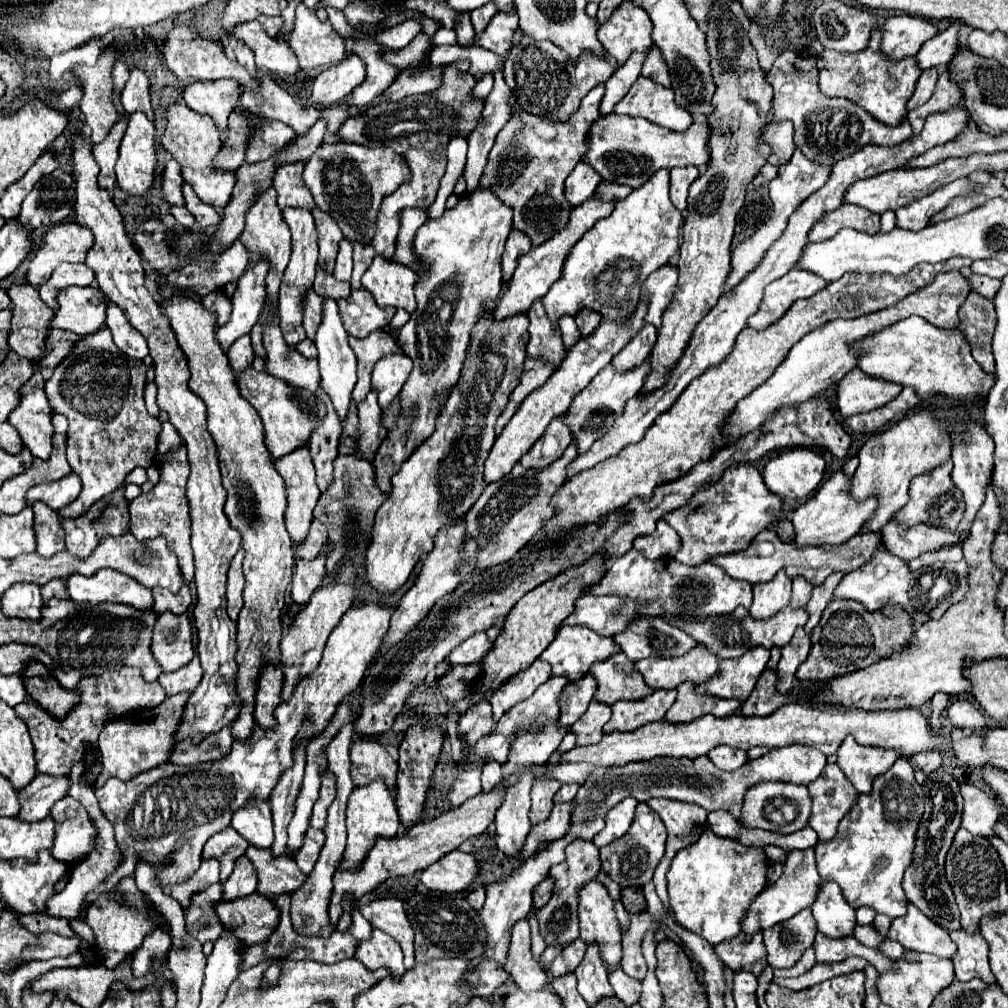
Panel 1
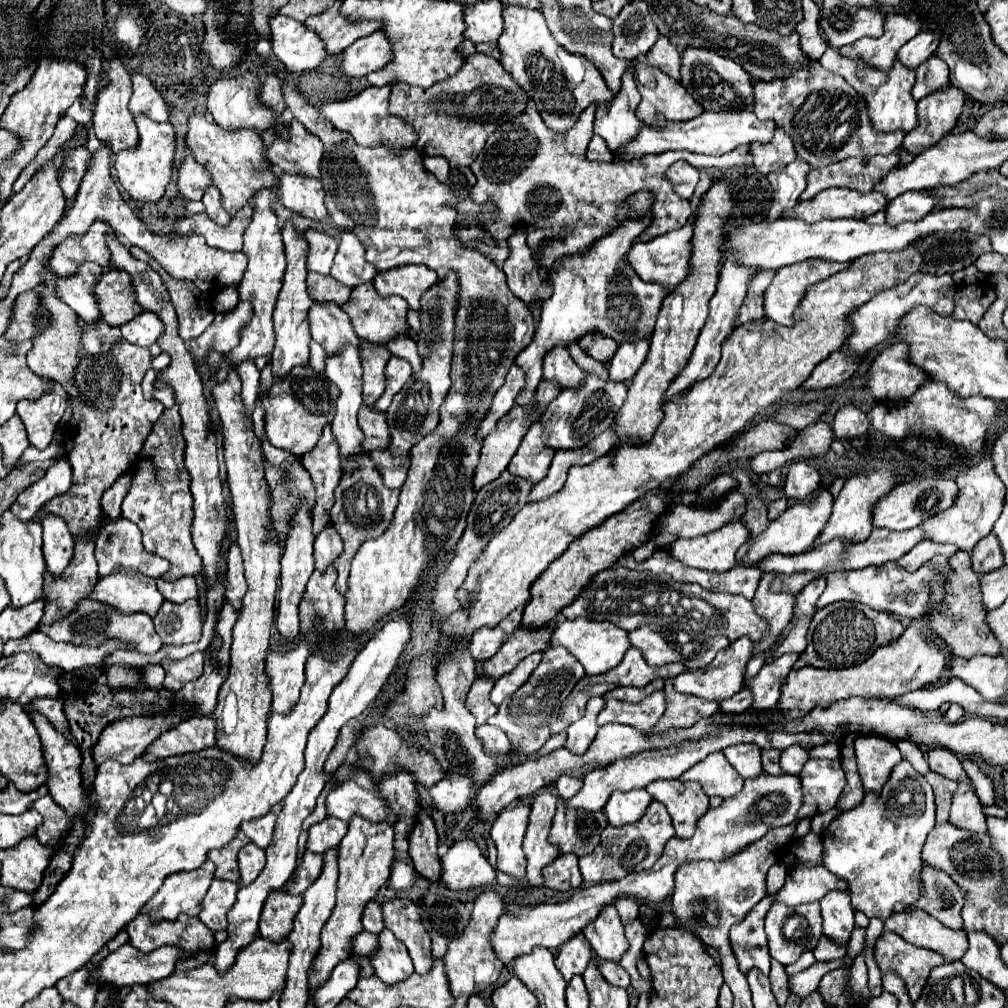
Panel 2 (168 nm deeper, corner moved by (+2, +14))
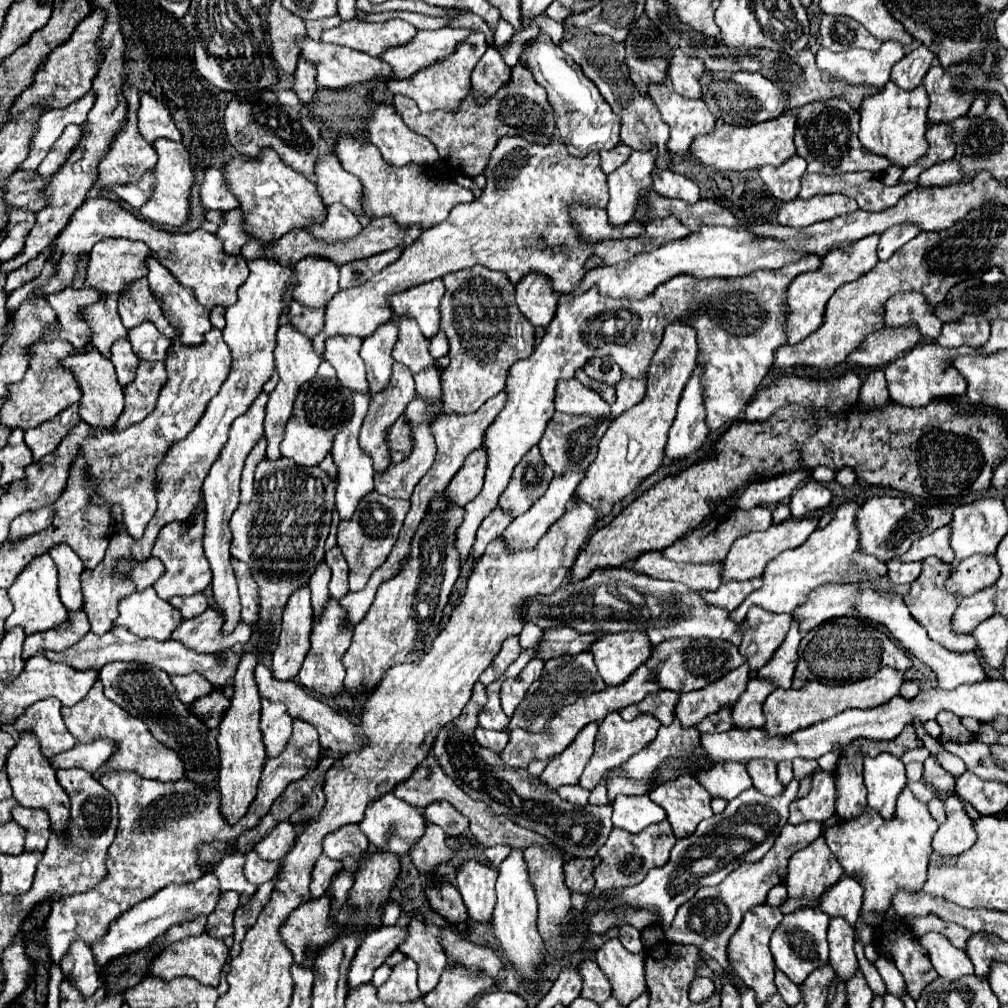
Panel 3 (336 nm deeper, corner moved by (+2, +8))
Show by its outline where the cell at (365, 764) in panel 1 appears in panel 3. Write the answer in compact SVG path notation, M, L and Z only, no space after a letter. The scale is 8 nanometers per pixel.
M426 820L424 834L412 844L410 858L414 866L424 874L432 876L438 870L438 864L448 860L452 856L452 850L446 846L446 834L440 830L440 826Z

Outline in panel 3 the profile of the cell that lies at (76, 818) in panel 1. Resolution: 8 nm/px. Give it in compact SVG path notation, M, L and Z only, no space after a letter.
M18 804L16 810L12 810L12 818L28 832L24 850L44 850L46 848L46 842L50 836L50 816L44 810L24 808Z

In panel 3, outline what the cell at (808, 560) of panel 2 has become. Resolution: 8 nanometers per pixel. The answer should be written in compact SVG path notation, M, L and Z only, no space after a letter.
M946 526L940 530L934 530L932 534L918 538L906 554L896 556L900 562L912 562L912 560L924 560L928 556L938 556L942 562L954 562L952 548L948 546L948 530Z

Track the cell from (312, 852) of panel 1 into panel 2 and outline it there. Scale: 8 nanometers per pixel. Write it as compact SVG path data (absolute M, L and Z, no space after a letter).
M330 816L322 824L316 824L310 828L308 850L324 854L328 852L328 848L336 848L346 832L348 832L348 822L342 822Z

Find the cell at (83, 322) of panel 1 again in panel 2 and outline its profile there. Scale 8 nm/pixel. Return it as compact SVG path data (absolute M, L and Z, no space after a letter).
M120 270L104 272L102 280L96 284L96 298L102 320L110 326L122 326L144 312L144 308L136 304L136 296L132 296L132 278Z

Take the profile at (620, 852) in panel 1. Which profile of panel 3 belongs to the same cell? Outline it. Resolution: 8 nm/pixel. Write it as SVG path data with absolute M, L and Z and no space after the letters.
M668 820L652 824L638 834L630 834L620 828L614 828L610 832L606 844L598 850L600 864L594 868L594 880L596 880L594 888L598 892L608 892L608 890L620 890L624 886L642 882L644 876L648 874L648 870L652 870L656 866L664 866L668 862L670 850L674 844L676 844L676 838L672 834L672 828L668 826Z

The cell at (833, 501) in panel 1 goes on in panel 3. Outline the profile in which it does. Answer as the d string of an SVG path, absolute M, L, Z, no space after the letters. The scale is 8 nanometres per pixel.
M790 518L790 520L782 522L782 524L772 524L772 526L770 526L768 530L764 530L764 532L752 532L752 534L748 534L748 536L738 538L738 540L732 544L732 548L730 548L730 552L728 552L726 560L724 560L722 578L724 578L726 582L728 582L728 580L740 580L740 582L744 582L744 580L752 580L752 578L762 576L766 564L768 564L772 558L776 558L776 556L778 556L780 552L784 552L784 550L802 546L802 544L806 542L806 538L808 538L816 528L818 528L818 518L802 518L802 520Z

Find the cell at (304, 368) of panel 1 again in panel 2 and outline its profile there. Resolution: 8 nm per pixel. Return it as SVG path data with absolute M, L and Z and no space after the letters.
M276 188L272 190L260 190L250 204L254 206L254 216L252 222L244 234L244 254L248 256L248 270L242 278L242 282L238 284L238 296L240 300L248 300L252 304L252 320L246 324L244 332L240 332L240 344L230 352L228 356L228 364L222 364L222 368L218 370L216 380L210 380L204 384L204 396L208 400L210 406L210 420L212 420L212 432L216 432L218 428L218 412L214 410L214 396L212 396L212 388L226 380L228 376L228 368L236 368L240 362L244 360L256 360L258 356L270 356L272 348L274 348L274 330L272 330L272 308L276 304L280 286L282 286L282 278L284 278L284 270L286 270L286 256L284 256L284 244L282 244L282 236L278 230L278 218L272 212L272 204L278 202L278 192Z

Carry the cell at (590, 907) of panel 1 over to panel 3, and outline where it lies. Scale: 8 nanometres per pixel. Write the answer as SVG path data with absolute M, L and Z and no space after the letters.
M616 936L608 938L604 946L596 950L596 962L608 976L614 998L618 998L620 1004L628 1006L636 996L646 992L644 956L630 954Z

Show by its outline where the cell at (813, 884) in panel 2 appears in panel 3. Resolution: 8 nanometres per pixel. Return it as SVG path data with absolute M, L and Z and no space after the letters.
M850 876L840 878L816 900L818 910L826 912L828 916L842 916L852 926L858 920L860 906L862 906L862 886Z

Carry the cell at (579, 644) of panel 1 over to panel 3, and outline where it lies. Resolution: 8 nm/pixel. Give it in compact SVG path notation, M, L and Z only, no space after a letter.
M616 632L616 634L602 634L600 638L596 638L590 644L590 654L594 656L594 664L598 668L600 678L608 686L616 686L616 684L624 682L642 662L648 660L650 648L652 648L652 644L648 638L644 638L642 632Z

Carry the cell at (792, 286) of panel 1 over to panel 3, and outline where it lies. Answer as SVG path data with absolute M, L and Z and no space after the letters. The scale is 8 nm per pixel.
M870 234L870 236L854 242L852 250L846 250L844 254L828 252L822 258L822 264L820 264L818 270L798 274L790 282L790 286L786 290L786 304L784 304L788 308L788 312L786 312L786 338L788 338L788 344L798 344L808 334L812 334L814 330L820 328L820 322L822 322L822 316L824 316L824 306L826 306L828 298L834 294L836 288L840 288L846 282L856 280L858 276L866 274L868 270L872 270L876 266L876 262L878 262L878 254L876 254L878 240L880 240L880 234Z

